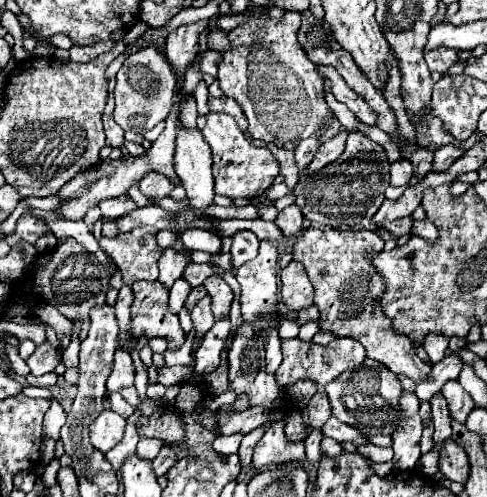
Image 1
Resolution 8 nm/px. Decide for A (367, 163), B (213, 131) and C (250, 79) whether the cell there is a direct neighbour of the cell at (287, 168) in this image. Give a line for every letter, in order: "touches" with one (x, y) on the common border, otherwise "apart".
A: touches (297, 182)
B: touches (274, 158)
C: touches (275, 144)

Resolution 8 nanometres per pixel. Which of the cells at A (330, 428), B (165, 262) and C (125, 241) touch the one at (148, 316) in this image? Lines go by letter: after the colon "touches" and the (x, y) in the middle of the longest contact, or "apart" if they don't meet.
A: apart
B: touches (162, 283)
C: touches (143, 279)

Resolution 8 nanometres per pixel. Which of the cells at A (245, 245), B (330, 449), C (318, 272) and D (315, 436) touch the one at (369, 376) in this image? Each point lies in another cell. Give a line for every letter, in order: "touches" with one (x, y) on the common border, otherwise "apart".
A: apart
B: apart
C: touches (383, 364)
D: apart

